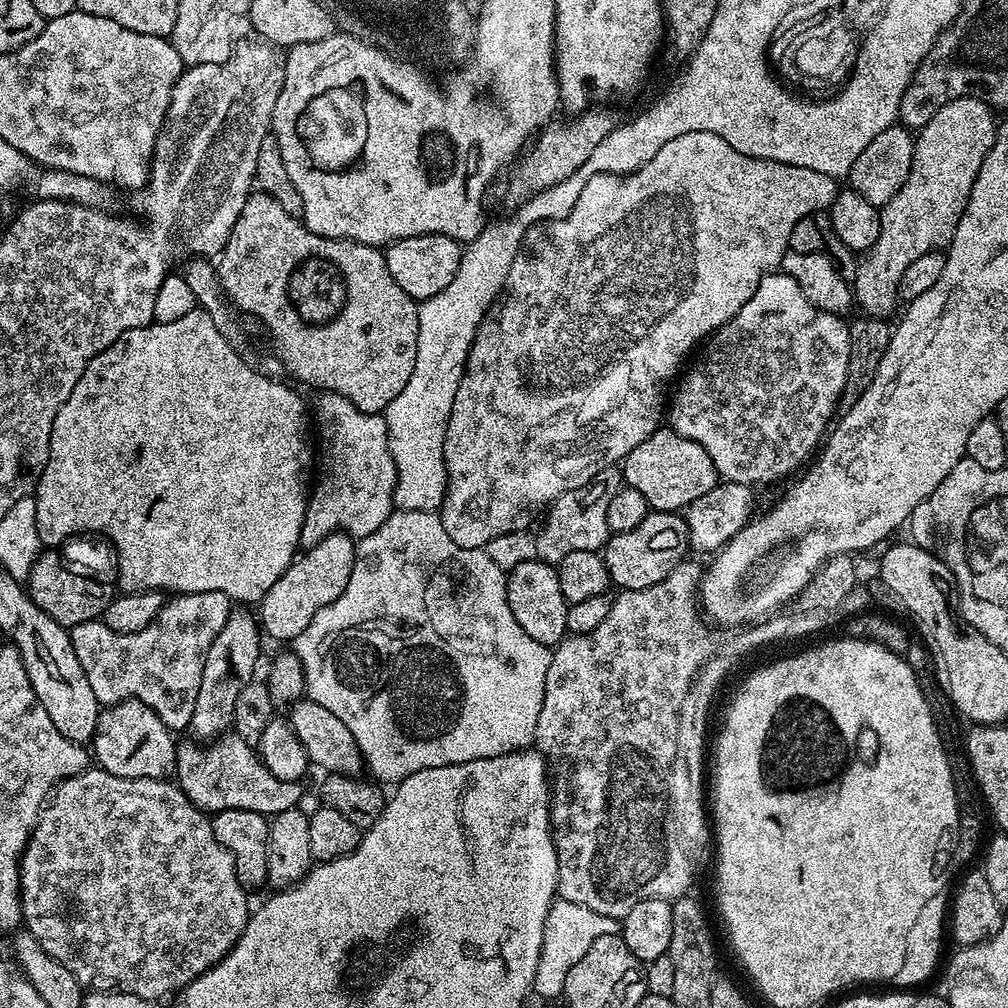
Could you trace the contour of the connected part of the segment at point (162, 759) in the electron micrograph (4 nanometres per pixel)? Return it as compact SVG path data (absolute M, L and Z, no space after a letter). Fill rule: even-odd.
M122 700L118 704L107 705L101 711L90 748L95 763L97 760L103 771L131 780L162 780L176 766L176 744L172 736L162 718L158 718L150 706L141 700Z

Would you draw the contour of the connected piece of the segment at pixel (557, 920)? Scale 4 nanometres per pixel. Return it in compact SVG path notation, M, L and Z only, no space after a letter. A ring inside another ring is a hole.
M562 899L553 901L543 926L543 950L540 951L540 962L535 974L533 993L542 998L561 997L566 974L570 972L575 962L582 958L593 941L598 937L617 935L619 930L620 924L615 917L586 910L584 906L578 906L577 903L566 902Z

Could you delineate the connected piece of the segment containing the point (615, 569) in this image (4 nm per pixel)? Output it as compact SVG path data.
M652 510L649 511L646 518L642 518L642 522L638 522L638 526L634 526L634 530L609 535L608 543L602 549L602 555L609 581L617 589L629 592L630 590L646 590L646 586L654 586L658 582L662 582L662 578L666 578L666 574L670 574L682 563L685 559L684 551L687 553L689 548L688 527L683 515L680 512Z

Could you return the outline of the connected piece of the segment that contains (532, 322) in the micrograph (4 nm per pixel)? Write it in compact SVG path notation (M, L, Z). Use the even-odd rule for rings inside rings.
M687 132L678 138L670 138L670 142L656 151L656 157L626 176L599 172L590 178L590 182L586 182L586 190L578 194L574 210L570 210L566 218L551 221L548 240L552 243L552 253L548 260L528 260L524 250L517 251L512 258L498 307L485 315L478 326L446 426L444 457L448 471L448 495L438 512L440 521L446 526L446 534L450 534L450 538L463 548L484 548L490 538L498 538L498 534L525 531L539 508L547 509L564 492L584 488L604 468L619 465L634 446L646 442L646 438L661 427L660 411L666 408L664 387L671 382L676 367L687 358L688 351L696 343L699 345L705 338L711 337L716 329L730 322L730 318L734 318L746 302L750 302L764 276L780 268L780 259L789 251L790 230L794 230L802 218L831 208L838 191L836 184L833 177L818 174L818 170L742 154L734 150L726 138L718 138L718 134L709 132Z

